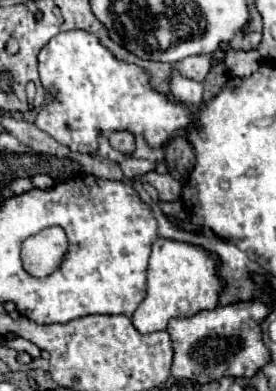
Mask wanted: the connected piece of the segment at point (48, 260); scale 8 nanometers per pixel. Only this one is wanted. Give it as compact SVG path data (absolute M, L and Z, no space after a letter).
M46 227L22 243L22 263L32 277L48 277L60 269L68 253L68 237L60 227Z

